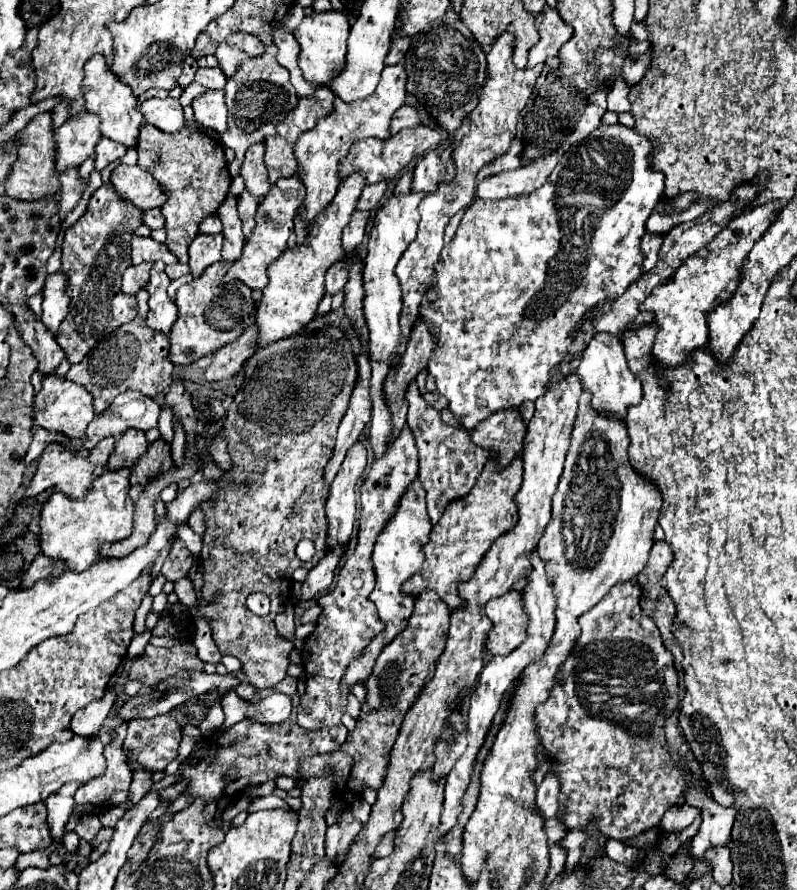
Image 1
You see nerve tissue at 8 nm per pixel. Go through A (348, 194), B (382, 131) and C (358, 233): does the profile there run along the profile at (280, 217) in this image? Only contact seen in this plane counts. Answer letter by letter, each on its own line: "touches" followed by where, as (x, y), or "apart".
A: touches (267, 268)
B: touches (303, 188)
C: apart

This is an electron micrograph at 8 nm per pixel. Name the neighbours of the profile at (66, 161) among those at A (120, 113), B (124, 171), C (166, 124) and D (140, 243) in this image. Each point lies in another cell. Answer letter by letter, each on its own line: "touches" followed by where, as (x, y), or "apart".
A: touches (100, 120)
B: apart
C: apart
D: apart

